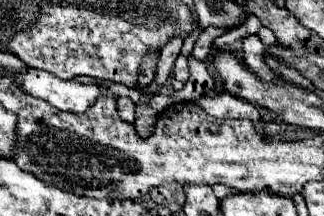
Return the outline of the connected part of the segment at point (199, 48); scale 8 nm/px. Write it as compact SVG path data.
M207 27L207 29L203 29L201 35L199 35L197 41L195 41L193 55L195 55L197 59L205 61L205 59L209 57L209 53L211 53L211 43L213 43L213 39L219 37L219 35L223 35L223 33L227 33L229 29L231 29L231 27Z

